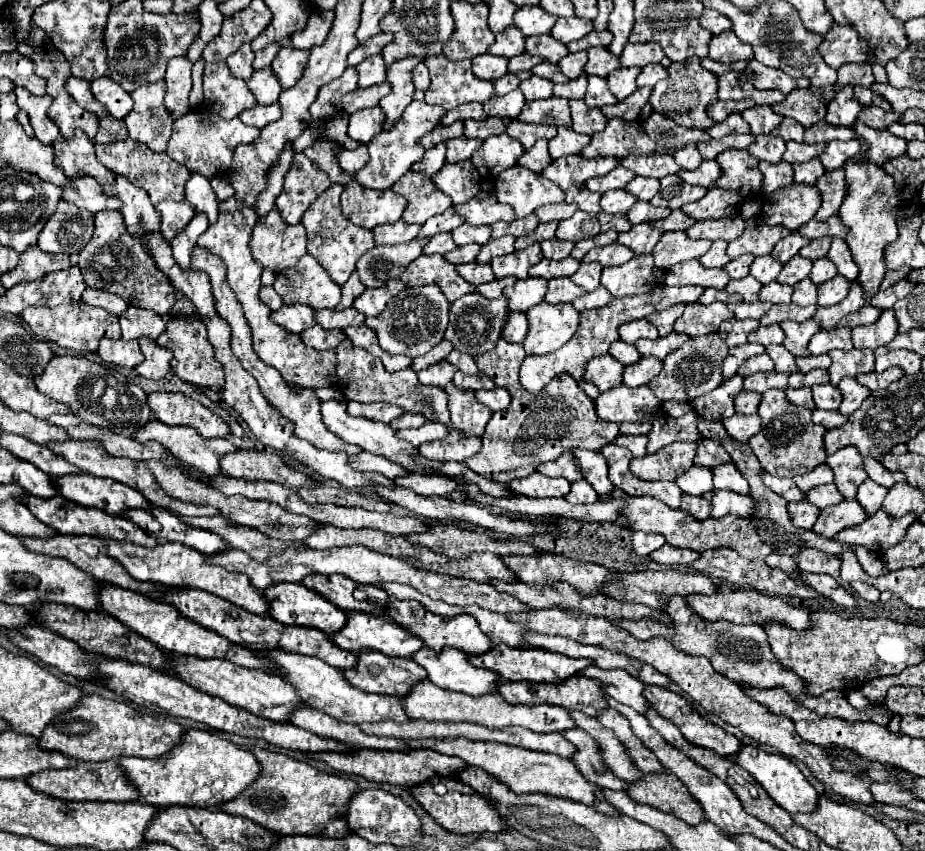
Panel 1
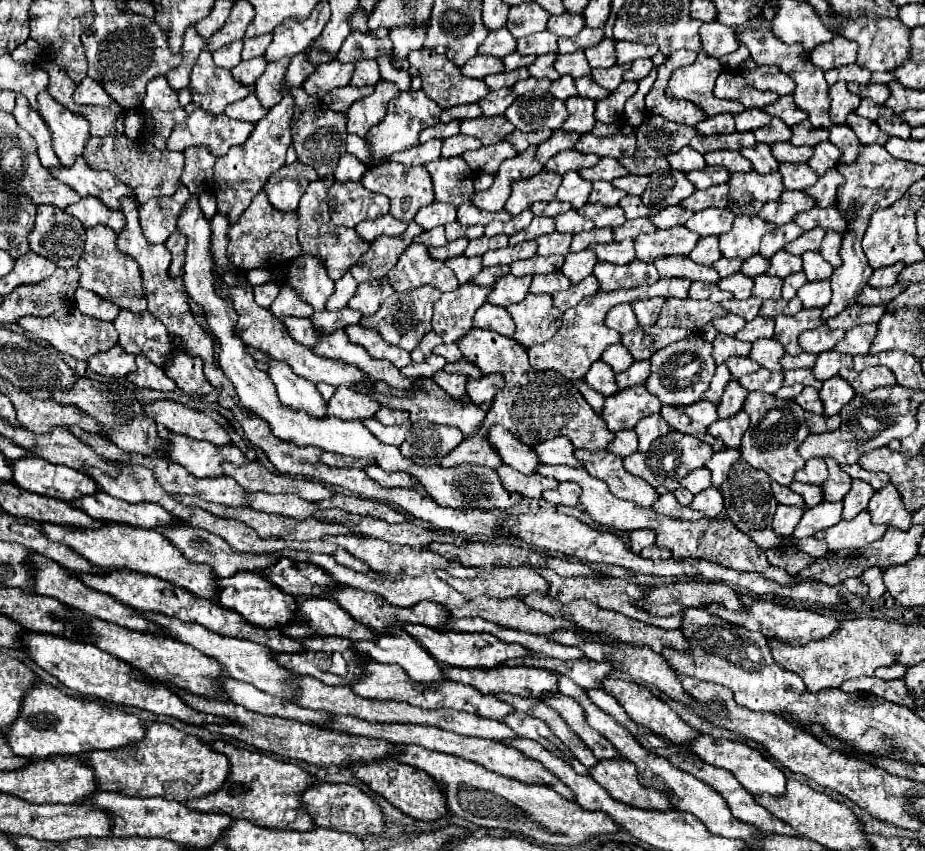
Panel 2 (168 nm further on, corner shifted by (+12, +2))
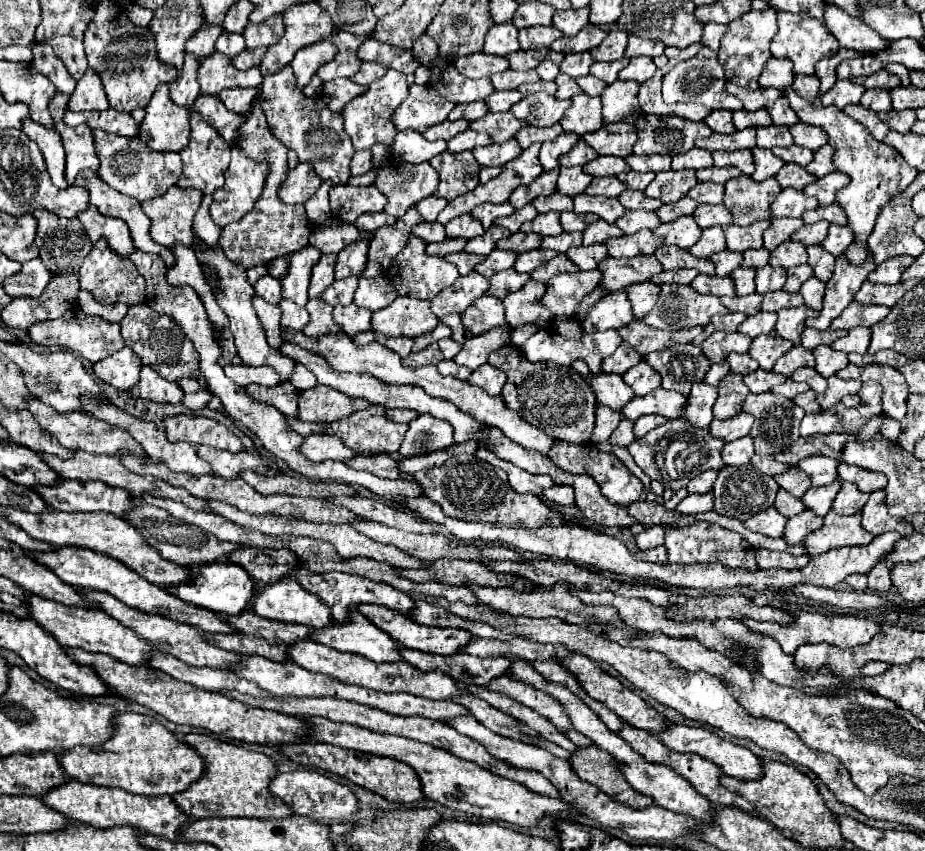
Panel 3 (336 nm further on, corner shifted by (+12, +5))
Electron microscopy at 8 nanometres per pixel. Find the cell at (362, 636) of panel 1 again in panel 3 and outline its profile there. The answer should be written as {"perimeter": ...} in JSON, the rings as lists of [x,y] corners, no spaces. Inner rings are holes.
{"perimeter":[[[284,576],[284,580],[278,580],[276,584],[260,584],[256,590],[256,600],[252,600],[252,612],[268,620],[292,622],[310,628],[326,628],[332,624],[330,608],[318,596],[312,596],[308,590],[300,588],[294,576]]]}

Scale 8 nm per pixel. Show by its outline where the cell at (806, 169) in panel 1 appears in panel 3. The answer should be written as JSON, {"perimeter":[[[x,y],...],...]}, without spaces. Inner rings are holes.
{"perimeter":[[[784,164],[780,168],[780,172],[776,174],[776,180],[780,182],[782,188],[798,188],[798,190],[804,190],[808,184],[816,182],[816,176],[812,176],[810,172],[806,172],[802,166],[798,164]]]}

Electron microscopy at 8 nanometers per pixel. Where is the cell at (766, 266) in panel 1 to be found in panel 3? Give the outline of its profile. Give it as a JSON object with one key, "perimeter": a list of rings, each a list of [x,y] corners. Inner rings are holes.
{"perimeter":[[[766,248],[746,250],[746,252],[744,252],[742,266],[744,266],[744,268],[760,268],[760,266],[766,266],[766,264],[768,264],[768,258],[770,258],[770,252],[768,252]]]}

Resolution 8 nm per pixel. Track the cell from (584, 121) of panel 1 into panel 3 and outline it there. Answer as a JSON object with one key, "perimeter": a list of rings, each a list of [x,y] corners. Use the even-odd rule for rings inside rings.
{"perimeter":[[[578,94],[572,98],[572,106],[568,112],[564,112],[560,120],[562,128],[568,132],[576,132],[578,136],[584,136],[588,132],[596,132],[602,128],[602,104],[598,96]]]}

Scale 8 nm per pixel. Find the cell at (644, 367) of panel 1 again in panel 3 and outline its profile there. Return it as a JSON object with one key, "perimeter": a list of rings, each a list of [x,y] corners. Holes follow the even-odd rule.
{"perimeter":[[[640,362],[634,368],[630,368],[626,374],[622,374],[622,378],[628,386],[632,386],[636,396],[646,396],[646,394],[654,392],[656,388],[660,388],[660,384],[662,384],[660,376],[646,362]]]}

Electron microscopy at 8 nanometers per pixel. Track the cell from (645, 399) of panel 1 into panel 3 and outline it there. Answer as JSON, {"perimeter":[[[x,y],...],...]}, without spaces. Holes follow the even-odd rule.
{"perimeter":[[[658,388],[648,396],[642,396],[642,398],[636,396],[634,400],[630,400],[622,410],[622,414],[628,416],[630,420],[636,420],[644,414],[660,414],[660,416],[666,416],[668,420],[674,420],[682,416],[684,404],[688,404],[688,396],[674,390]]]}

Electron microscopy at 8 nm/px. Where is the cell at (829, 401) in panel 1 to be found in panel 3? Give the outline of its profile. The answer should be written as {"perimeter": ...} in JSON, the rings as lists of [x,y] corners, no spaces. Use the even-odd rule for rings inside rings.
{"perimeter":[[[808,390],[808,392],[804,392],[804,394],[798,394],[798,396],[794,398],[794,404],[800,406],[800,408],[804,408],[804,412],[814,412],[814,414],[822,412],[820,404],[816,402],[816,394],[814,394],[812,390]]]}

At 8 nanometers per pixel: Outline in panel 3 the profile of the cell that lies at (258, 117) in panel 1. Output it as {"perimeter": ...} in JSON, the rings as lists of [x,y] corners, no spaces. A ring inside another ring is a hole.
{"perimeter":[[[226,88],[220,92],[220,100],[226,104],[228,110],[236,114],[246,114],[256,98],[256,88]]]}

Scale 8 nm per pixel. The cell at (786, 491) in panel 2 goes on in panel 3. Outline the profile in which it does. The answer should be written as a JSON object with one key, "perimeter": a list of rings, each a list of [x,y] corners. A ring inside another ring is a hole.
{"perimeter":[[[778,490],[778,496],[776,496],[774,506],[786,518],[792,518],[792,516],[798,516],[800,512],[804,512],[804,504],[798,498],[794,498],[792,494],[784,492],[784,490]]]}

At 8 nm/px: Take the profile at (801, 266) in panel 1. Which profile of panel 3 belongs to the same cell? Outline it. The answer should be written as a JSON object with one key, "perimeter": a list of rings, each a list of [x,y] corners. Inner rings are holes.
{"perimeter":[[[784,240],[770,252],[770,266],[780,268],[792,268],[796,264],[806,262],[806,246],[798,244],[794,240]]]}

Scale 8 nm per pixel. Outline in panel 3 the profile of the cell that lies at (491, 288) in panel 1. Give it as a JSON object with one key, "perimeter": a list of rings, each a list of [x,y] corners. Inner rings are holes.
{"perimeter":[[[492,250],[484,262],[476,264],[476,272],[490,278],[492,274],[500,272],[500,270],[506,270],[506,268],[512,268],[516,262],[516,252],[506,252],[506,250]]]}

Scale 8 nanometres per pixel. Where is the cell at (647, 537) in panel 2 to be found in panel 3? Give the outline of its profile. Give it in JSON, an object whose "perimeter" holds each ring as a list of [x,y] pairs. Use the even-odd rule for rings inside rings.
{"perimeter":[[[654,526],[654,528],[640,532],[636,536],[636,542],[638,542],[640,550],[648,550],[648,548],[654,548],[654,546],[662,546],[664,536],[666,536],[666,526]]]}

